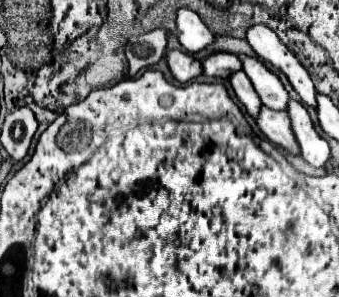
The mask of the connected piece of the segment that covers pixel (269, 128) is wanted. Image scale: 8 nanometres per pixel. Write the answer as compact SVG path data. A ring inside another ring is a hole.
M261 105L255 123L259 125L259 129L263 131L263 135L269 141L285 147L291 153L299 153L299 145L291 133L291 123L289 123L289 117L285 111L275 111L275 109Z

